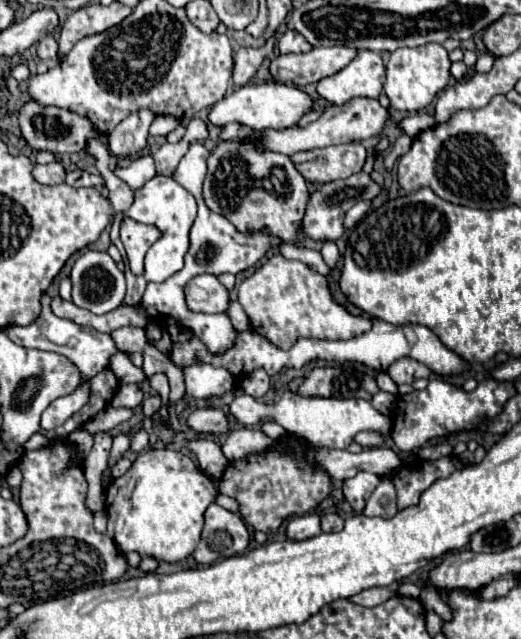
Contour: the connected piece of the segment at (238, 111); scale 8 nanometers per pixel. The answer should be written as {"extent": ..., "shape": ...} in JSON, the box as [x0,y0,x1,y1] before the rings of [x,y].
{"extent":[207,81,311,131],"shape":[[[267,81],[267,83],[255,83],[255,85],[245,85],[235,89],[231,95],[225,95],[225,99],[217,101],[207,119],[215,127],[225,127],[229,123],[239,123],[249,127],[251,131],[263,131],[263,129],[285,129],[293,127],[299,123],[303,113],[311,109],[311,99],[307,93],[303,93],[297,87],[287,87],[277,81]]]}

